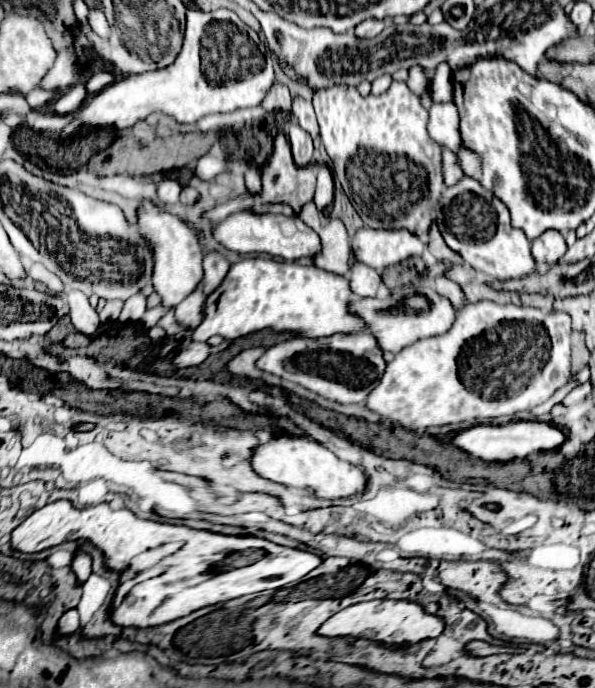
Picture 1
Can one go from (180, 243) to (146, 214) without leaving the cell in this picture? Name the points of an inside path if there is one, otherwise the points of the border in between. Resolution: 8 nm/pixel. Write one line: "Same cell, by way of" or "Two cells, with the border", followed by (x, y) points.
Same cell, by way of (163, 232)

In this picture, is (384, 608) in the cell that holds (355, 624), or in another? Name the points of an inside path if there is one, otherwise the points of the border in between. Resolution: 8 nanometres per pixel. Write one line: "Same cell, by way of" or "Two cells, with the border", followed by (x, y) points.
Same cell, by way of (372, 621)

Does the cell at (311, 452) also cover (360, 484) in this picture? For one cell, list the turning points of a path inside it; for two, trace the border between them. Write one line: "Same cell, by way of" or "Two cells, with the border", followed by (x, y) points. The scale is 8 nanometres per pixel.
Same cell, by way of (335, 469)

